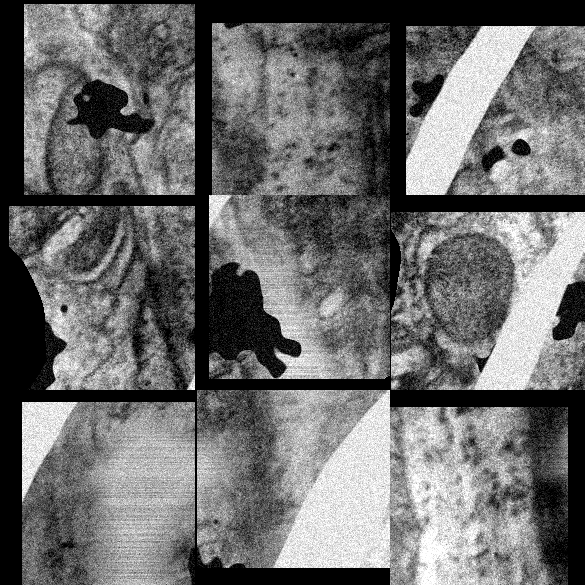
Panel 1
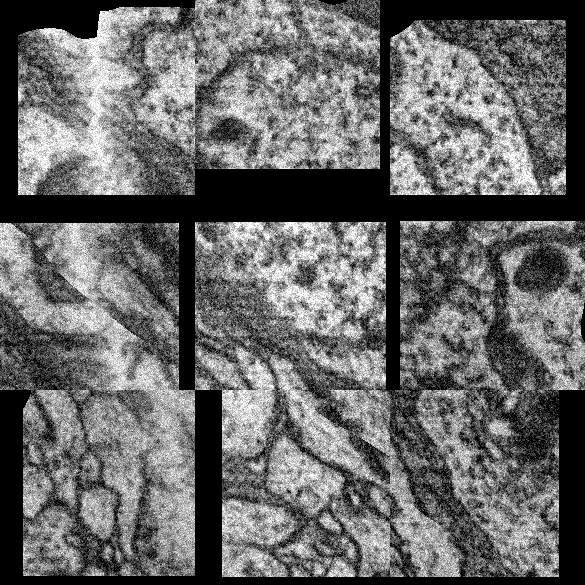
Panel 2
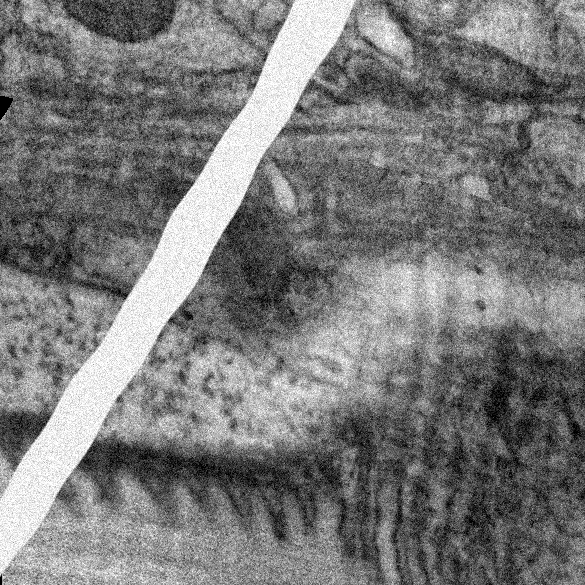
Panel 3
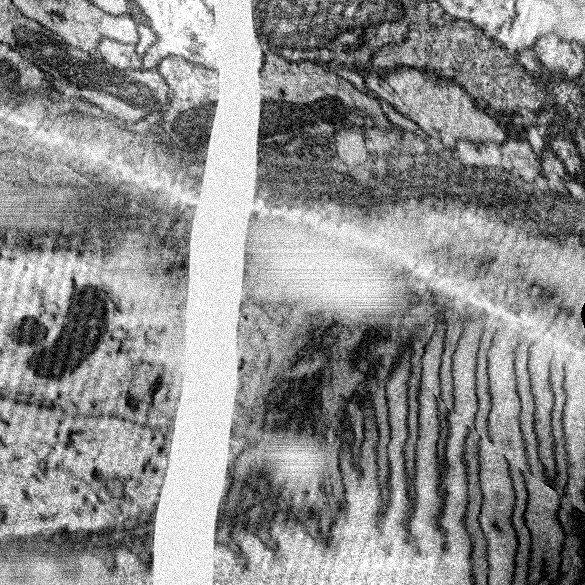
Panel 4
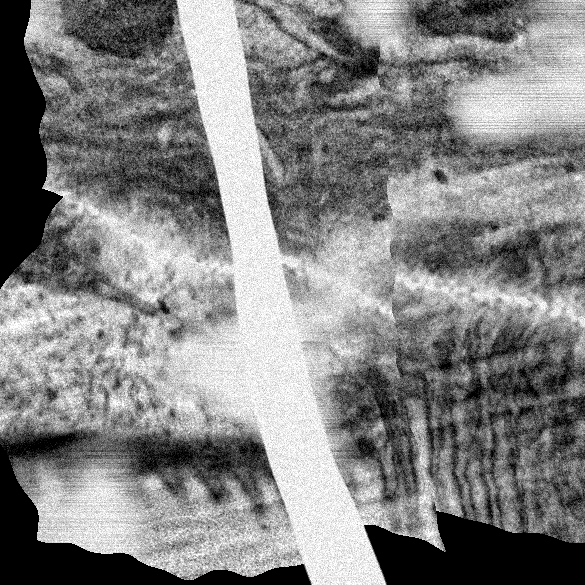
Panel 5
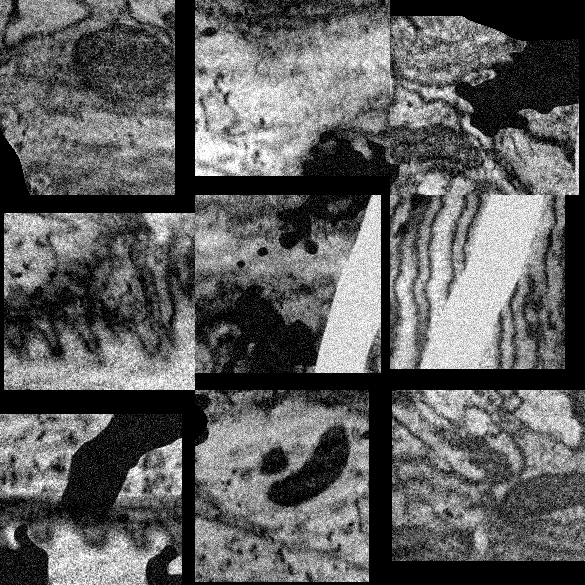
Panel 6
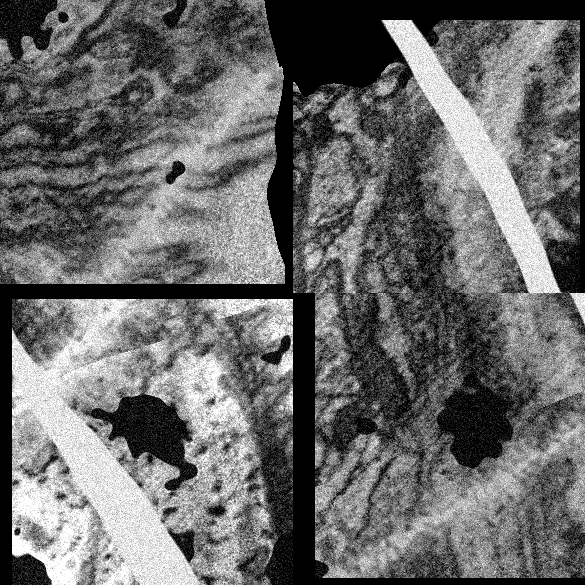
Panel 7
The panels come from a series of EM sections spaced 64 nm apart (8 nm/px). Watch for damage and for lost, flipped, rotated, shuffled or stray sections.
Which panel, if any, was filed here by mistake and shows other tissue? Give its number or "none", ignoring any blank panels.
2

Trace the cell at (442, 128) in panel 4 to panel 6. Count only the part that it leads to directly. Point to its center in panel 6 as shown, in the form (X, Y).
(546, 170)

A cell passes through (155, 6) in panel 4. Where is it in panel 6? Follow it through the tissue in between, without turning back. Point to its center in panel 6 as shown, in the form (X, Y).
(545, 409)

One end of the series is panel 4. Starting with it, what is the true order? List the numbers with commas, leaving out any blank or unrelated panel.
4, 6, 7, 5, 3, 1

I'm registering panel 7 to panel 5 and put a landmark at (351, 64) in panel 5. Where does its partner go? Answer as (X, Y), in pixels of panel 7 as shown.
(380, 393)

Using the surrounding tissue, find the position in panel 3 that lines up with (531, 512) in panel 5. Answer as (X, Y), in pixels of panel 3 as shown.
(502, 581)

